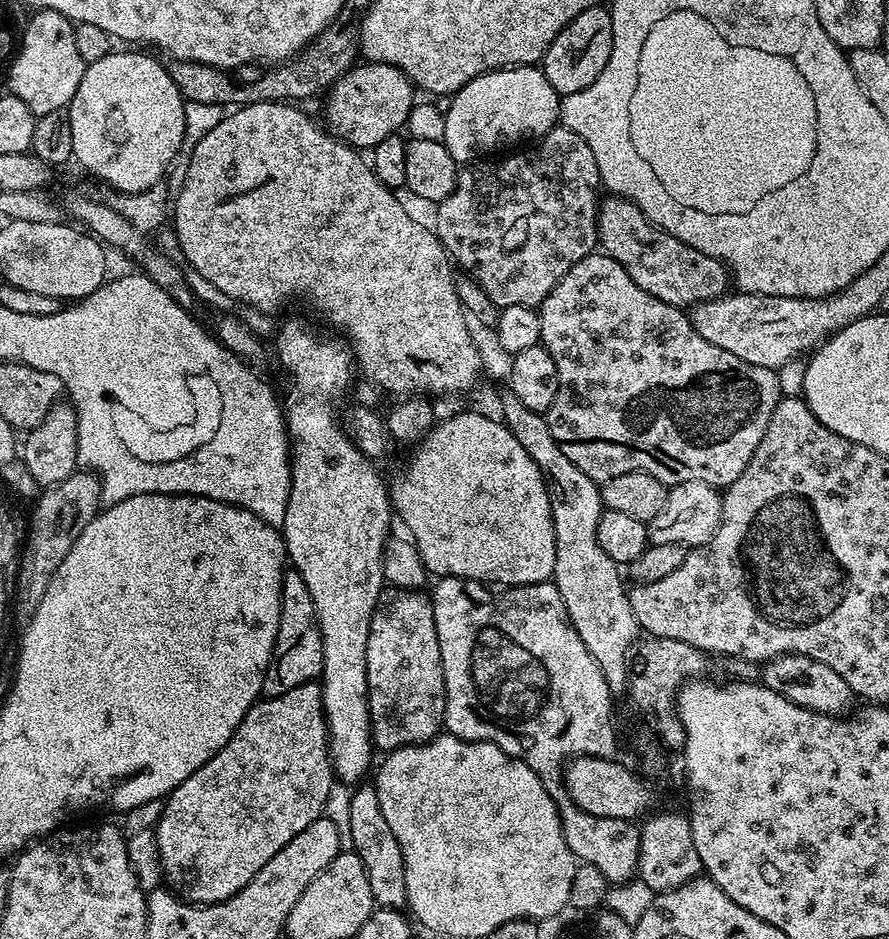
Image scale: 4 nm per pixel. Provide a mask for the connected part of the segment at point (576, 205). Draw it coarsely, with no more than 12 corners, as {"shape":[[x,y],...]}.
{"shape":[[563,126],[456,173],[436,237],[499,309],[598,244],[594,150]]}

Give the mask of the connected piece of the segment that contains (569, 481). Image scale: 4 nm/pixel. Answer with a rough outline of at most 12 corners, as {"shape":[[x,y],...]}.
{"shape":[[512,391],[500,412],[547,481],[552,580],[610,690],[628,687],[638,625],[598,546],[591,480]]}

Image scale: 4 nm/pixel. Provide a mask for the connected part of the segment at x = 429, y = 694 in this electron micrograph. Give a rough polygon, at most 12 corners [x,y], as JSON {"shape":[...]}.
{"shape":[[380,593],[366,638],[372,743],[441,735],[432,601]]}

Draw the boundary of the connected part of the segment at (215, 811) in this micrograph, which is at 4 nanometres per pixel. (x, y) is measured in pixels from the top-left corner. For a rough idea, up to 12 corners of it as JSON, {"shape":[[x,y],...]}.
{"shape":[[319,683],[257,700],[164,800],[163,879],[221,904],[334,785]]}

